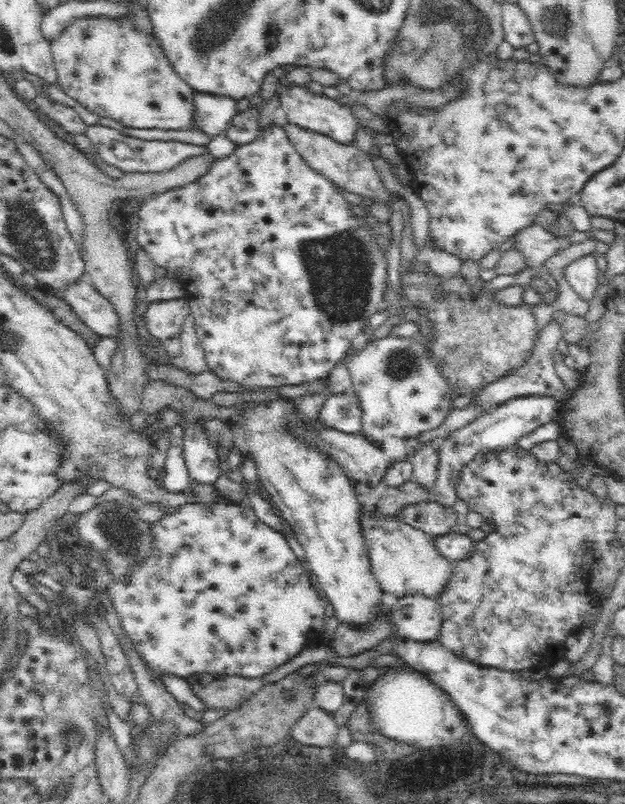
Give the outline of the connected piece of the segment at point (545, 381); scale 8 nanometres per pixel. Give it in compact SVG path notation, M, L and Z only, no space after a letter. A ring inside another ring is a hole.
M550 321L539 333L537 343L533 346L532 352L525 358L524 362L514 370L510 370L496 380L488 383L480 394L472 402L483 402L492 408L503 405L516 397L545 396L550 397L554 390L563 388L563 382L556 375L552 355L556 352L556 344L562 338L560 326L555 321Z

